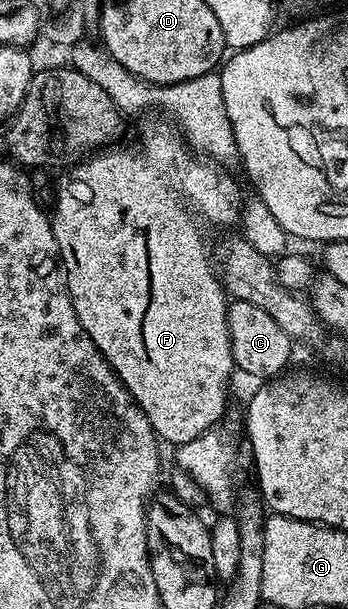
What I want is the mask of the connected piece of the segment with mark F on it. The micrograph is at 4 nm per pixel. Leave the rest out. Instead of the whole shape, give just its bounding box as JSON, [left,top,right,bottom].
[52,120,244,447]

